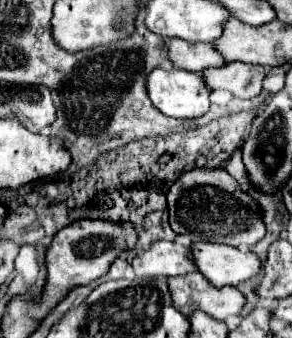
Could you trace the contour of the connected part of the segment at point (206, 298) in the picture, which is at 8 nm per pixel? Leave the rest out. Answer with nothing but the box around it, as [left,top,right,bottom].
[168,272,246,320]

